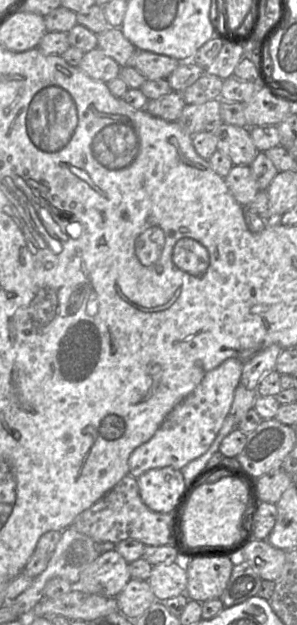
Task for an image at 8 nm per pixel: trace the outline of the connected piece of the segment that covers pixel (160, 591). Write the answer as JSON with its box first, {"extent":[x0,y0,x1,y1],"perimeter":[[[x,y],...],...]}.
{"extent":[147,563,187,602],"perimeter":[[[176,563],[153,566],[147,580],[155,600],[160,602],[184,594],[187,581],[187,570]]]}

